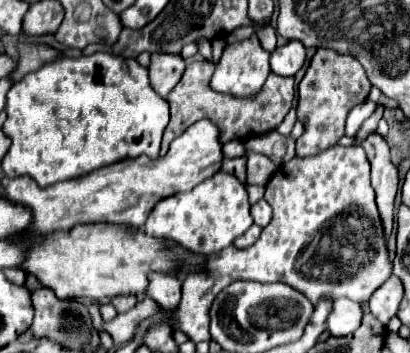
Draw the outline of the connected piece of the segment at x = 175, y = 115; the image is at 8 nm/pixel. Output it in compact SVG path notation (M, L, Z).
M200 60L192 62L186 66L182 80L176 84L176 88L168 96L170 104L170 124L166 126L160 156L166 154L170 142L178 138L188 126L194 122L208 118L220 128L220 140L230 142L230 140L248 140L256 138L268 130L278 128L278 124L284 120L284 116L290 112L292 102L294 102L294 78L282 78L272 74L264 88L260 90L260 96L252 96L252 100L244 100L238 96L220 96L220 92L212 92L210 88L210 78L214 72L214 64Z

